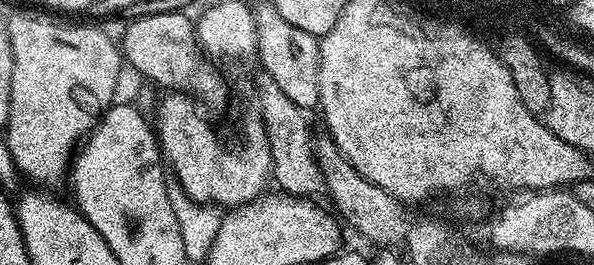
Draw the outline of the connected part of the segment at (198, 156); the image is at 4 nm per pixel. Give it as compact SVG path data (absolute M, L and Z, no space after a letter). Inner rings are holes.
M176 91L164 95L167 96L160 101L157 109L156 138L164 160L177 177L178 186L191 200L204 205L225 205L224 208L234 209L242 203L252 203L268 190L271 150L268 133L258 117L244 121L239 137L243 151L235 151L222 145L204 117L195 110L197 105L192 98L184 92Z

